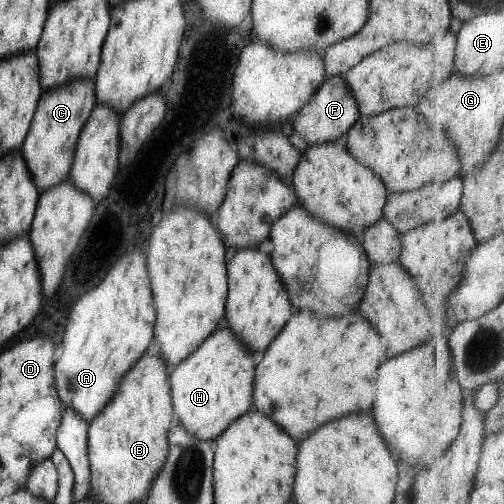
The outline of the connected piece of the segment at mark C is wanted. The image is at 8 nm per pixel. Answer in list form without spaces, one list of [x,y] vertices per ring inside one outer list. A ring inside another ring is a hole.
[[[76,78],[64,86],[42,91],[32,124],[21,144],[21,153],[32,174],[32,182],[40,192],[67,180],[76,150],[77,140],[90,113],[96,106],[95,80]]]

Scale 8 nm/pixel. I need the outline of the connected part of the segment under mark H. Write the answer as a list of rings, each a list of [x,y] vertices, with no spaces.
[[[224,318],[218,330],[214,330],[169,376],[174,407],[172,426],[182,426],[204,442],[218,440],[232,422],[254,408],[255,370],[254,353],[232,334]]]

